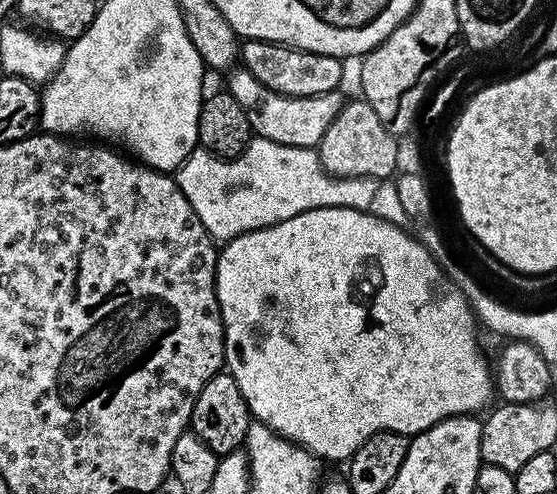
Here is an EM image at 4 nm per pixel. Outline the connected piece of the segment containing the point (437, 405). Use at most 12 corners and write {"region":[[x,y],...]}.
{"region":[[409,230],[229,240],[224,367],[319,460],[478,413],[492,367]]}

